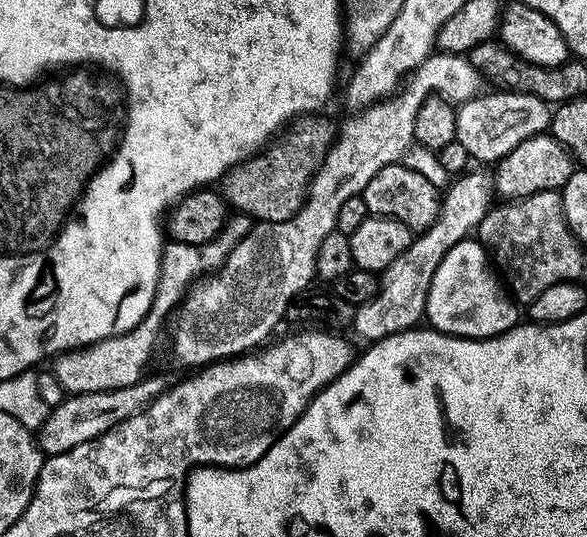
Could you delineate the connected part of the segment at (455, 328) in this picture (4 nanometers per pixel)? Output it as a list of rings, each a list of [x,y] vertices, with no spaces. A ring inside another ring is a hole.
[[[466,240],[445,256],[433,277],[426,321],[430,329],[449,334],[452,338],[499,338],[520,325],[517,307],[515,298],[508,293],[500,275],[493,269],[486,247],[478,240]]]

